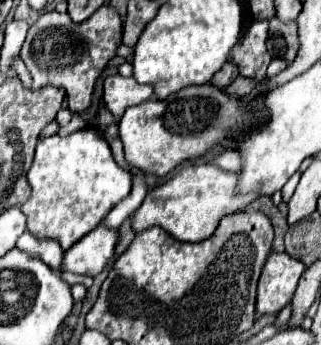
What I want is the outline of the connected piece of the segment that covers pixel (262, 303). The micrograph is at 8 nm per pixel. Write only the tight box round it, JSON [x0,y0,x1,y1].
[257,252,305,314]

